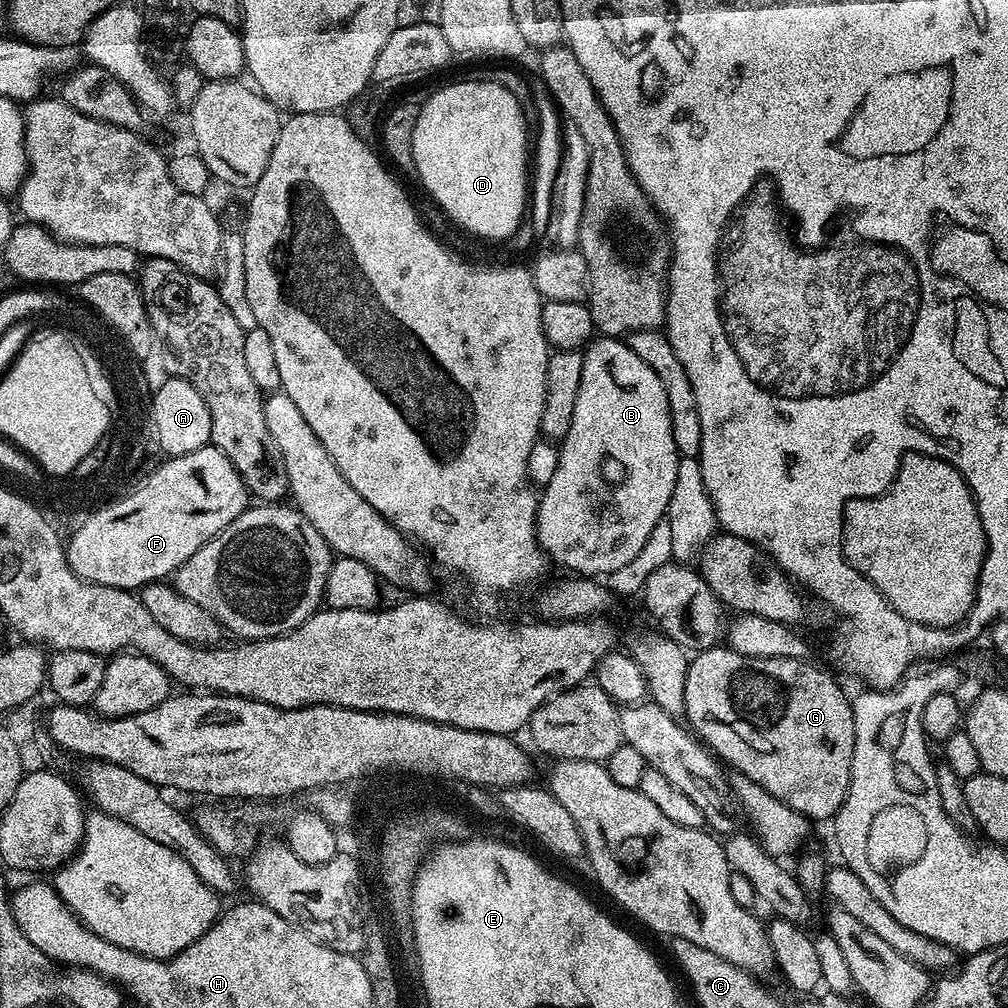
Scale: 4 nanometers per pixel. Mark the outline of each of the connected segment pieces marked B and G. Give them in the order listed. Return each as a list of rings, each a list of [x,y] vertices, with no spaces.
[[[600,336],[593,339],[583,349],[583,354],[582,382],[578,382],[578,399],[574,401],[574,418],[570,418],[570,430],[559,445],[558,470],[554,470],[554,478],[550,478],[550,482],[543,485],[538,496],[536,537],[540,548],[553,565],[561,564],[562,567],[572,571],[569,573],[579,574],[584,578],[608,578],[612,572],[633,561],[642,550],[642,546],[646,544],[654,526],[666,516],[670,494],[674,494],[674,481],[678,476],[678,462],[681,455],[674,446],[674,430],[670,426],[670,402],[666,402],[666,390],[658,374],[654,374],[654,370],[650,370],[650,366],[646,366],[646,362],[642,362],[642,358],[638,358],[638,354],[634,354],[634,350],[630,350],[630,346],[620,338]]]
[[[715,646],[704,651],[697,651],[688,662],[683,717],[690,725],[691,731],[695,733],[728,768],[729,766],[732,767],[729,769],[745,775],[746,778],[752,779],[758,786],[762,786],[762,790],[774,794],[774,798],[778,798],[782,803],[786,806],[790,806],[796,812],[801,812],[803,816],[808,817],[809,821],[831,821],[833,817],[835,817],[837,810],[842,806],[842,802],[846,798],[848,787],[852,781],[852,759],[854,758],[854,718],[852,717],[852,702],[849,693],[844,693],[843,690],[836,685],[835,678],[827,676],[822,669],[816,668],[815,663],[809,662],[805,668],[800,668],[800,660],[795,660],[793,664],[784,664],[784,658],[743,656],[742,654],[738,654],[730,646]]]

